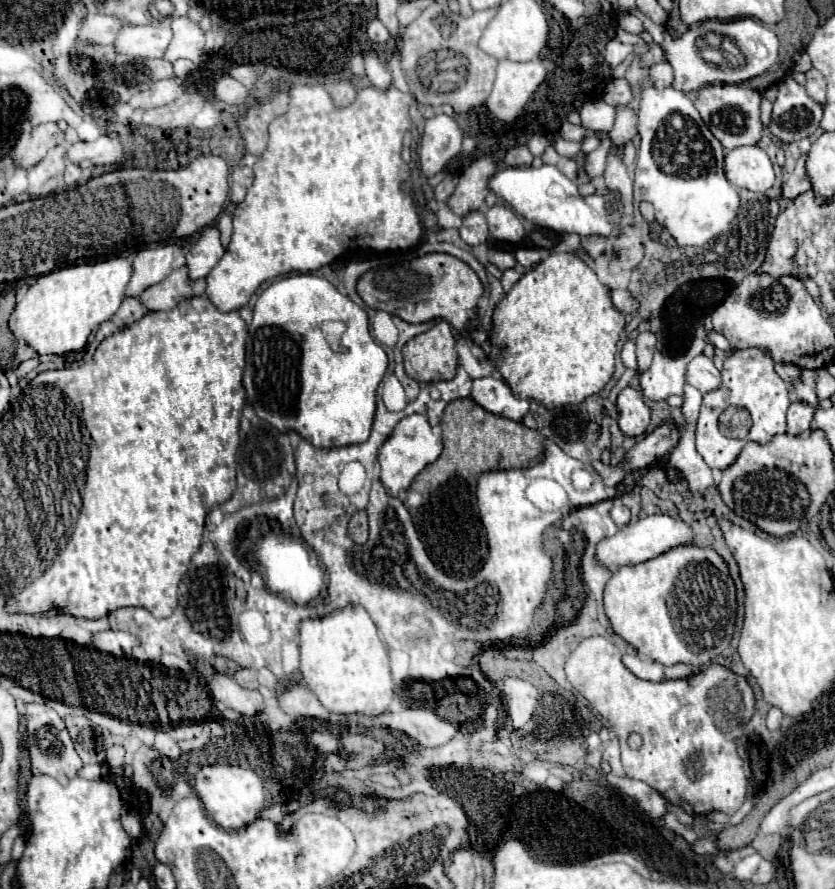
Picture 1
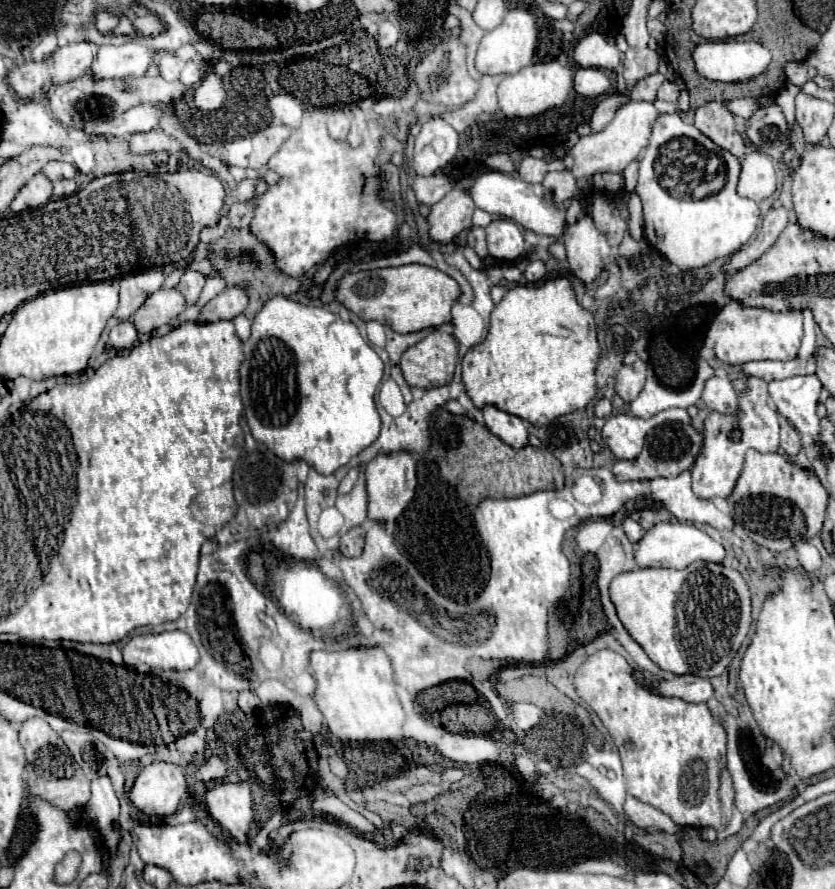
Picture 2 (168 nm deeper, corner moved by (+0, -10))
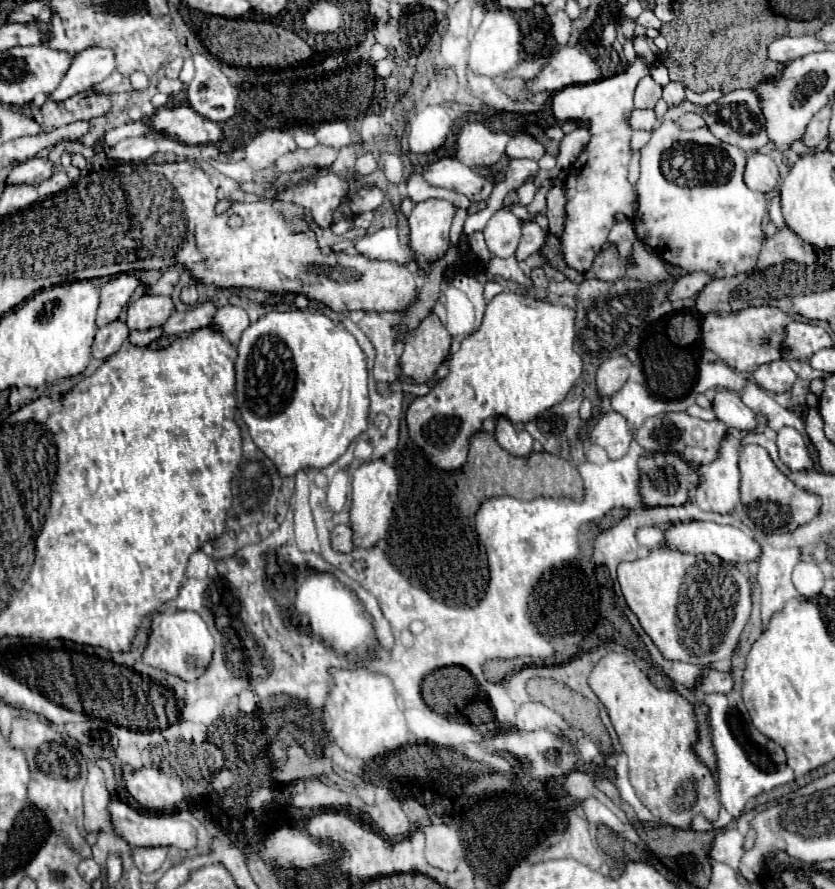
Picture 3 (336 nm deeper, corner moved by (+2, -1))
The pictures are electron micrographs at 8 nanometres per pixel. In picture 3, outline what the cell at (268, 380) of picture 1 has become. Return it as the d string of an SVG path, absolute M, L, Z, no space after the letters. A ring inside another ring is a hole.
M292 308L288 312L280 312L280 310L272 310L268 314L264 314L262 318L258 318L254 324L250 324L244 334L242 340L238 344L238 358L236 358L236 404L238 410L242 414L242 420L246 422L250 436L254 440L254 444L278 466L278 472L282 476L294 476L298 470L302 468L326 468L332 462L336 462L346 448L352 444L352 440L356 440L366 428L368 428L368 410L370 410L370 398L368 398L368 368L366 368L366 354L362 352L358 340L342 326L336 326L334 320L330 320L326 314L322 314L320 310L298 310Z

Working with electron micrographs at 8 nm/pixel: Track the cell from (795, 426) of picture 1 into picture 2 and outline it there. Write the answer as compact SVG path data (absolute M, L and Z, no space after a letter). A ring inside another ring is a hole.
M782 419L782 423L780 423L780 447L786 455L796 455L802 447L798 431L786 419Z

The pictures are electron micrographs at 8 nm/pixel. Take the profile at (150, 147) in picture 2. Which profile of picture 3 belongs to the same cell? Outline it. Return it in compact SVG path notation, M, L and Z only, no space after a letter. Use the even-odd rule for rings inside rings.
M138 136L138 138L126 138L120 140L116 146L106 150L108 158L116 158L116 160L124 160L124 162L144 162L148 160L152 154L158 152L158 144L148 138L148 136Z

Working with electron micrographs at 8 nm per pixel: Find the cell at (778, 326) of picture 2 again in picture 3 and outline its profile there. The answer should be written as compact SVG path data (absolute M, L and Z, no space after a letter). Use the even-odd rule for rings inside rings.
M748 306L740 312L732 312L728 316L706 314L702 322L702 344L706 350L712 350L720 360L724 360L730 368L738 372L752 374L758 366L774 362L782 356L782 344L786 340L786 326L794 322L790 314L784 314L778 308Z

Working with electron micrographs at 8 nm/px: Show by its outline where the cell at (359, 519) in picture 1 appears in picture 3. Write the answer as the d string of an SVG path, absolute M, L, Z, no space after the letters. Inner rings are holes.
M336 526L332 530L332 548L336 552L352 552L354 550L354 538L350 526Z

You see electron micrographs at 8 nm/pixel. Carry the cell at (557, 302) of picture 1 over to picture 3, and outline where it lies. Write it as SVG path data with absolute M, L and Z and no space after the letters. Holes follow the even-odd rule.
M500 292L488 302L482 326L462 340L460 350L450 358L450 374L438 382L426 396L416 398L408 412L406 422L412 440L444 470L458 470L466 464L468 438L482 428L482 420L504 414L510 422L530 422L538 414L556 406L566 398L576 380L582 376L582 358L574 352L576 340L576 310L556 306L548 300L536 300L518 292Z

